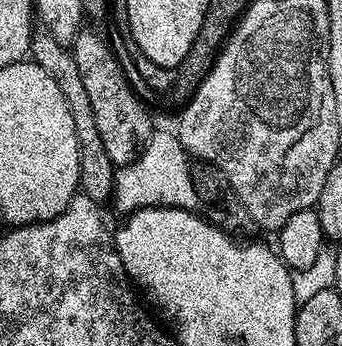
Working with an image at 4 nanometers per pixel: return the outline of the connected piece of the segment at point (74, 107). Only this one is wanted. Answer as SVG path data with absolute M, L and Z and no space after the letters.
M38 33L30 40L29 58L56 81L60 93L64 93L64 101L68 101L68 109L72 112L72 125L76 125L76 141L80 153L80 184L81 194L99 201L109 200L114 194L114 162L104 150L104 141L100 141L100 133L96 130L96 117L92 113L92 101L88 101L88 92L84 89L84 77L80 77L80 69L76 69L71 48L65 43L56 41L45 33Z

